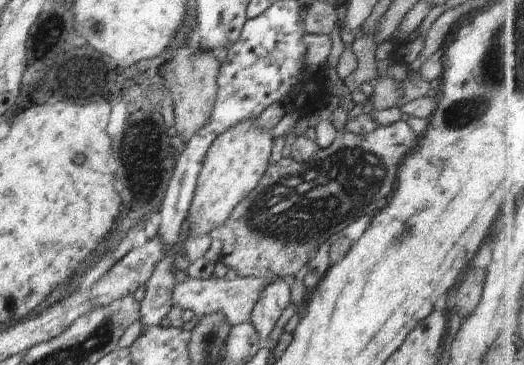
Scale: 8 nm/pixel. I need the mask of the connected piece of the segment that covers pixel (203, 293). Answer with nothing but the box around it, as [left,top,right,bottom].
[172,275,277,325]

